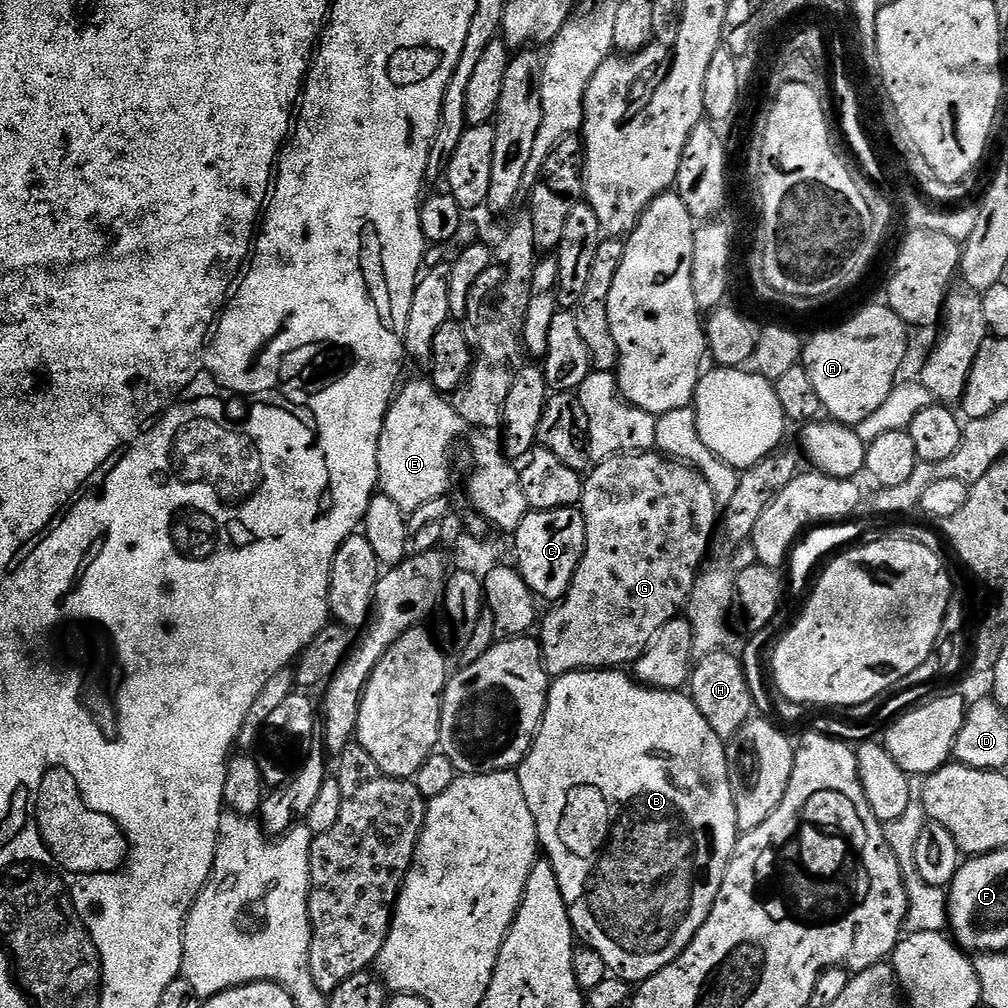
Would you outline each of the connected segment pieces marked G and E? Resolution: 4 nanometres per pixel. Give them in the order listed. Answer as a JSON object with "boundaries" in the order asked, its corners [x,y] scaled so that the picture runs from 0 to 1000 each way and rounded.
{"boundaries":[[[[651,446],[621,448],[618,451],[611,451],[594,457],[582,469],[579,477],[579,489],[573,503],[581,518],[579,553],[569,569],[563,592],[549,602],[552,604],[541,615],[539,612],[538,618],[534,623],[534,634],[536,646],[540,653],[540,663],[545,672],[548,673],[561,671],[563,667],[611,665],[616,661],[623,661],[630,657],[638,649],[639,644],[647,638],[648,633],[653,629],[653,625],[657,625],[657,621],[661,621],[661,617],[672,614],[680,606],[687,583],[696,567],[694,559],[697,558],[702,544],[704,548],[704,541],[707,539],[712,519],[712,501],[708,486],[704,486],[704,478],[700,478],[700,474],[694,468],[691,468],[689,464],[674,456],[665,456]]],[[[428,376],[409,377],[403,381],[394,388],[385,405],[385,418],[377,432],[381,438],[375,442],[376,487],[393,501],[399,502],[402,510],[415,506],[415,502],[423,502],[423,498],[433,496],[436,492],[445,491],[444,483],[448,480],[448,443],[452,436],[462,429],[461,419],[454,415],[454,407],[450,407],[447,396],[436,389],[429,382]]]]}

